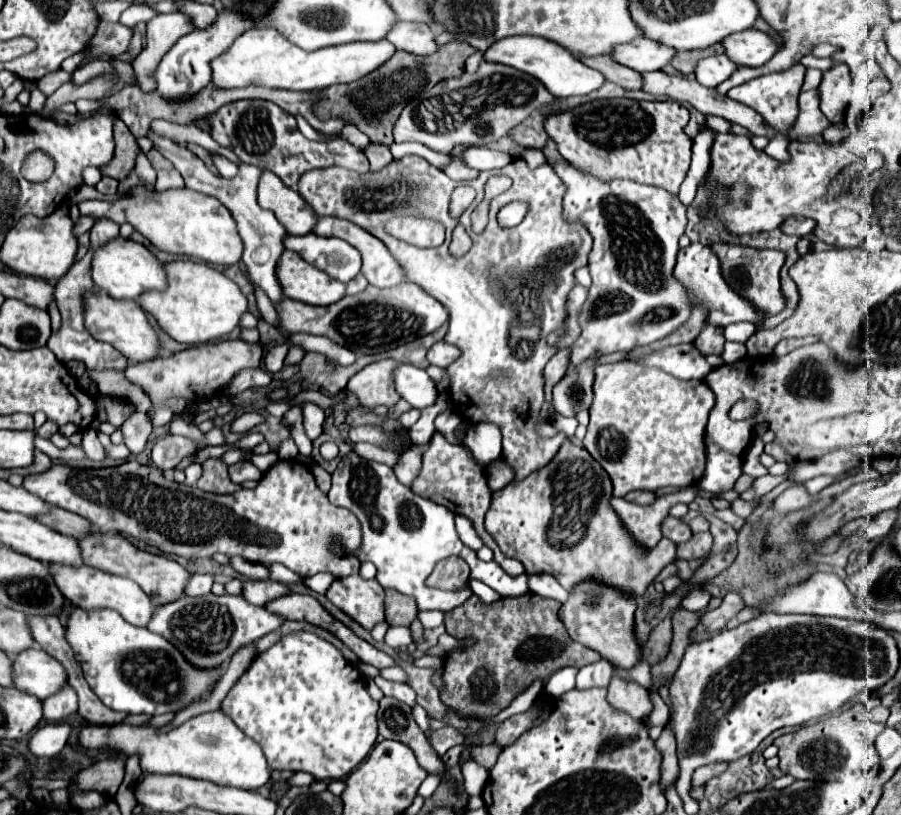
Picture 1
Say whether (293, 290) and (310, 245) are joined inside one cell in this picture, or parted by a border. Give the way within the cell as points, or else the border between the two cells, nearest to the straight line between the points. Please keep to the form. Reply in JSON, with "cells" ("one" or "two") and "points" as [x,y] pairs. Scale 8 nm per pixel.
{"cells":"two","points":[[286,249],[298,252],[309,264],[324,270],[331,278],[347,283]]}

